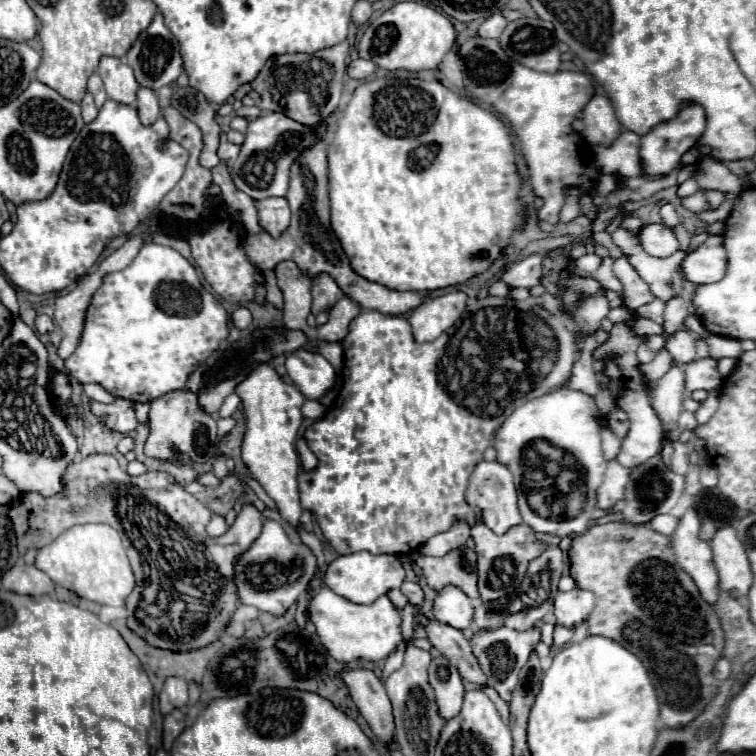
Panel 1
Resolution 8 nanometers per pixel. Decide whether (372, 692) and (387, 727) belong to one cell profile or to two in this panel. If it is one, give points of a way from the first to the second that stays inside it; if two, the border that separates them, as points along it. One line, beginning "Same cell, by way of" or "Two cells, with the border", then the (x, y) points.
Same cell, by way of (382, 710)

